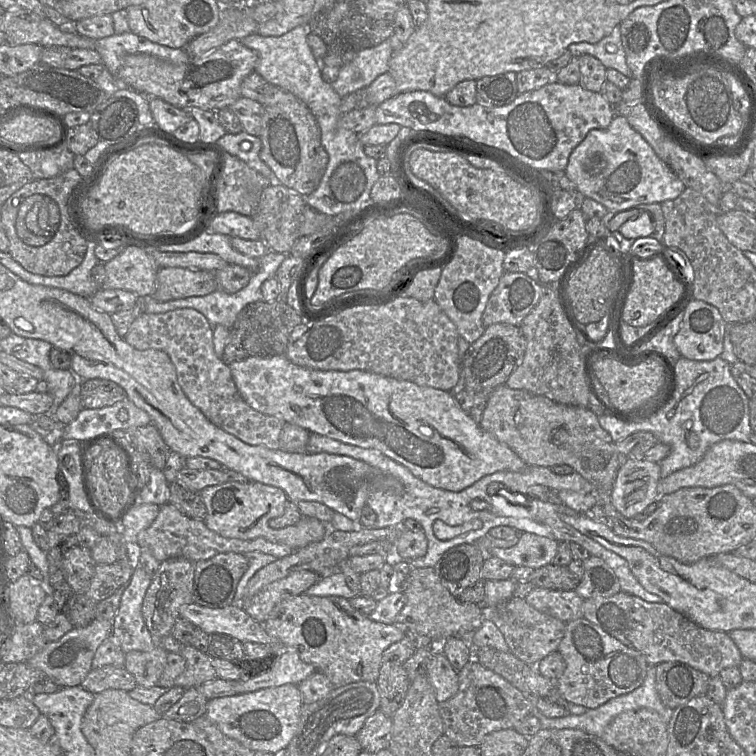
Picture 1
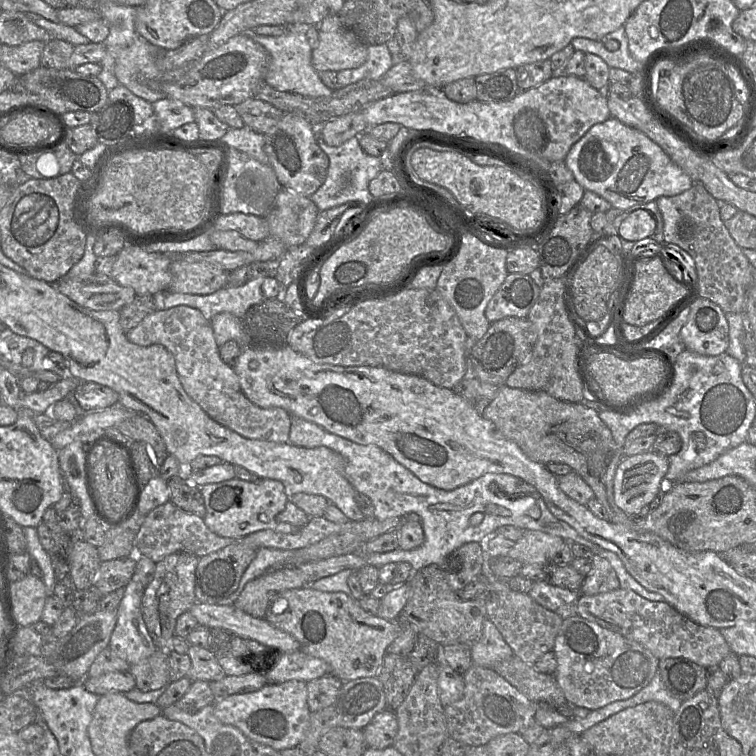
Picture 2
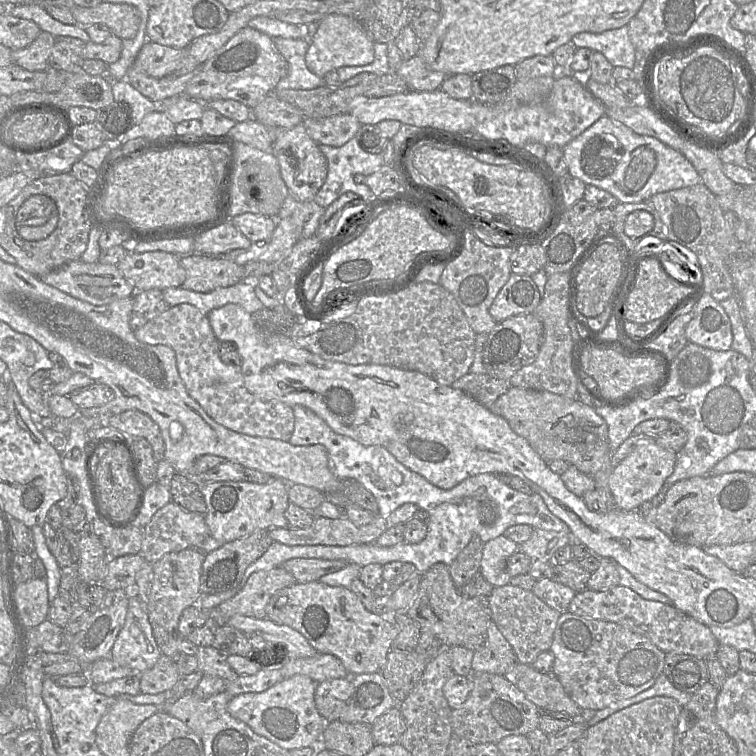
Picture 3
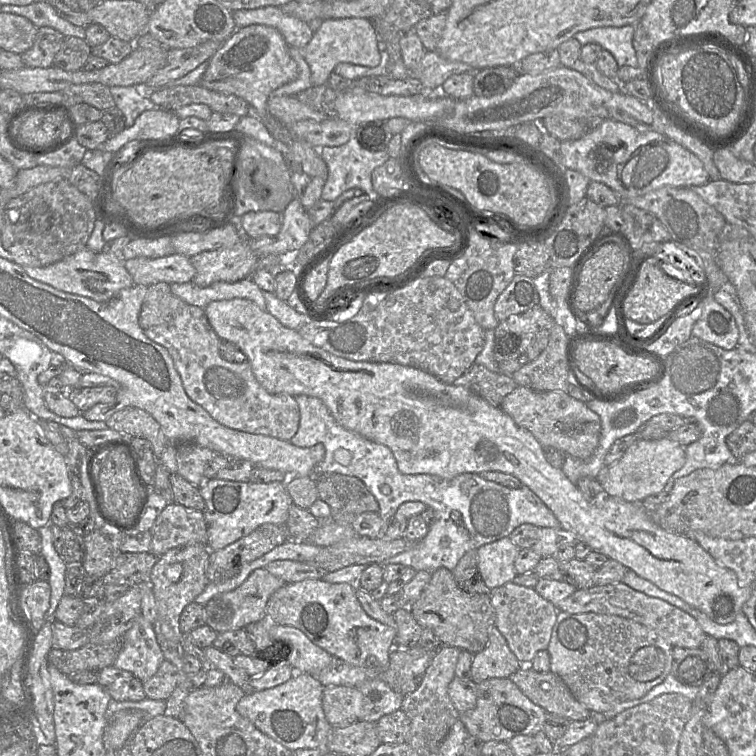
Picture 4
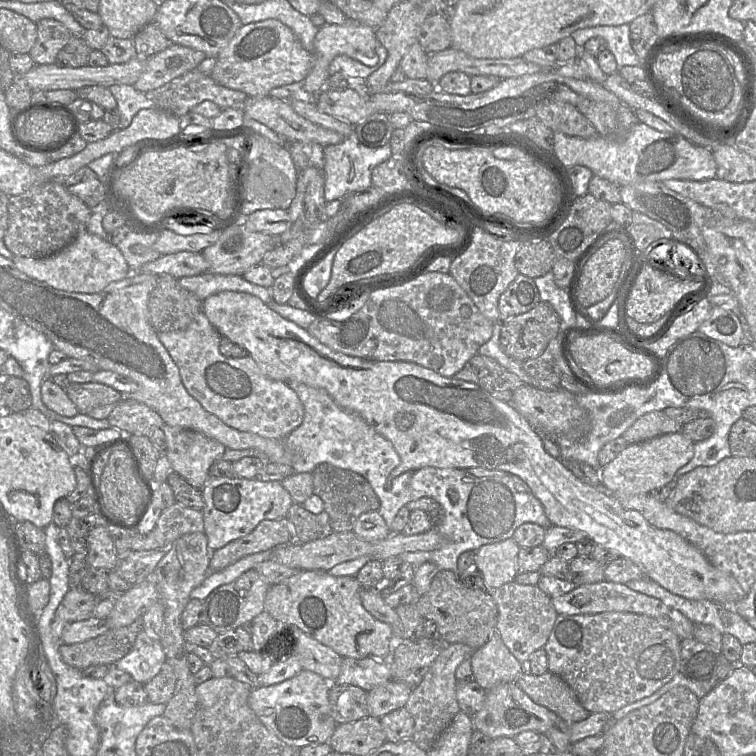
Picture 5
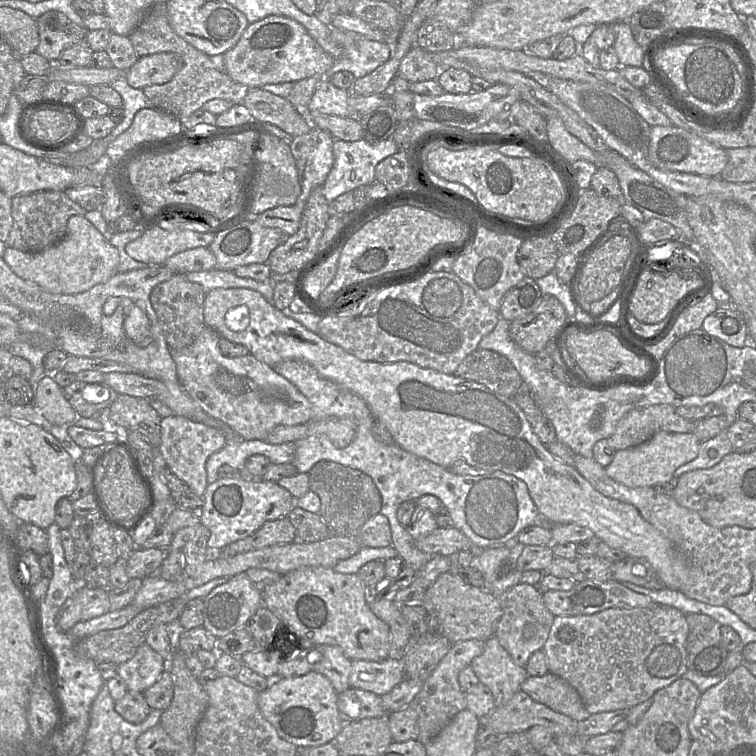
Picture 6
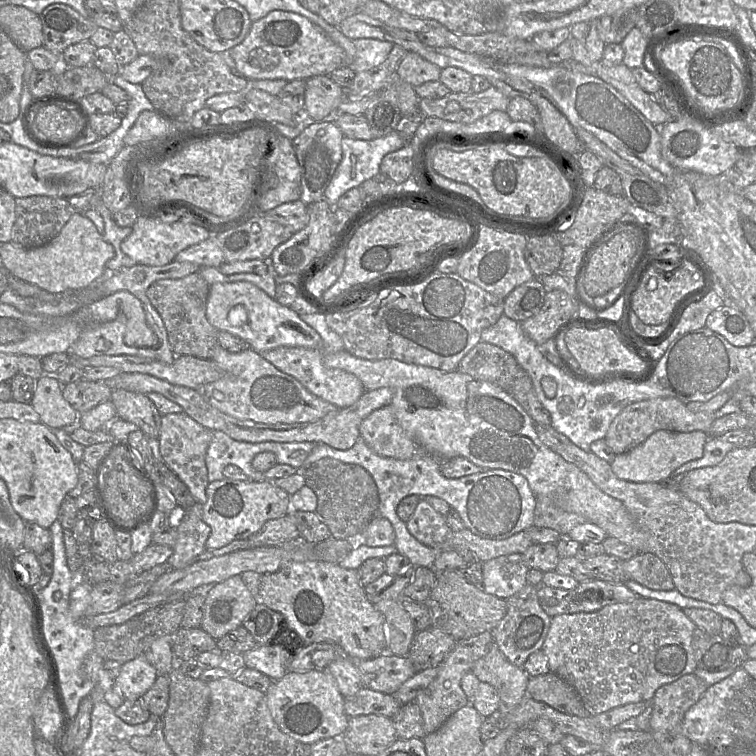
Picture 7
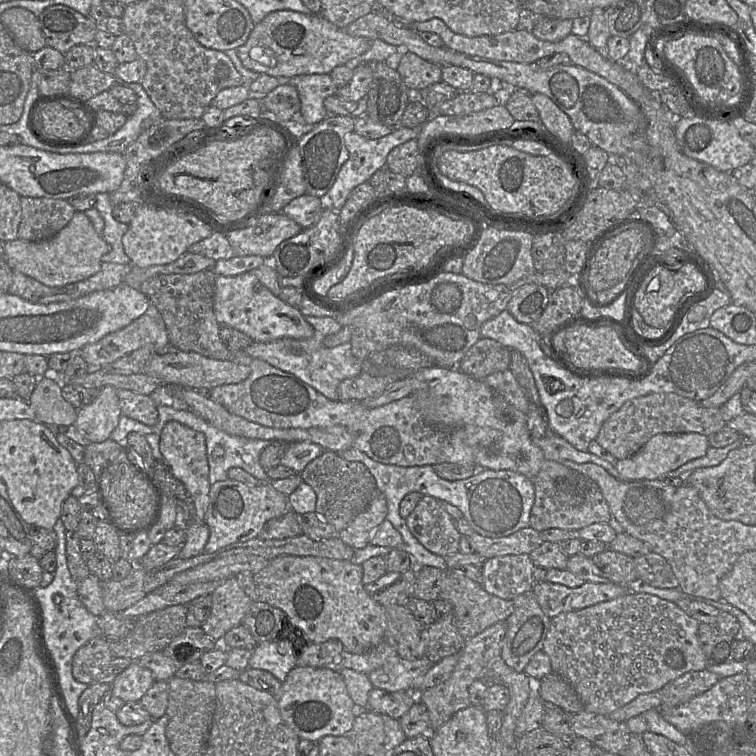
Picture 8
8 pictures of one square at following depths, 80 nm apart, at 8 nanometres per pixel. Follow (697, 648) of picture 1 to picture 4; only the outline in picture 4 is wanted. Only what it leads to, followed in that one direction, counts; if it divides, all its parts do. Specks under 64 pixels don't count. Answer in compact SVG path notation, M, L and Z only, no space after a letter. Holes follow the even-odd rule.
M623 584L594 585L587 589L577 589L557 604L558 611L571 614L596 613L615 615L632 619L654 630L672 647L700 648L707 636L694 617L683 610L656 597L647 596Z

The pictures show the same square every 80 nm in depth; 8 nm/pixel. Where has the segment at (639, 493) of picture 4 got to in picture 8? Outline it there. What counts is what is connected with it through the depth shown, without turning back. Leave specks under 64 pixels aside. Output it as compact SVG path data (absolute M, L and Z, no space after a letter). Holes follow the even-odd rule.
M660 433L650 438L634 455L618 460L615 468L622 479L664 479L668 472L691 460L705 456L709 446L708 437L700 433Z

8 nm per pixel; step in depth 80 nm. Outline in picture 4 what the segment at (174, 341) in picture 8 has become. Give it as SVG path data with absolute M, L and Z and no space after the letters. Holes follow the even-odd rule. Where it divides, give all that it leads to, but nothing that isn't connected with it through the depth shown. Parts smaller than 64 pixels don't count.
M159 282L148 287L138 318L143 330L172 321L187 305L171 292L170 285Z

